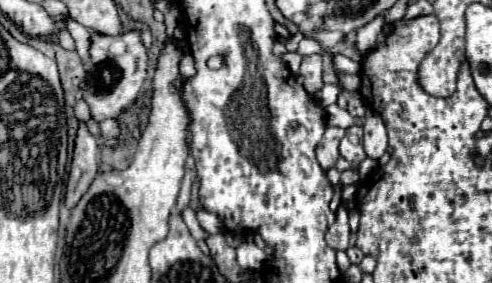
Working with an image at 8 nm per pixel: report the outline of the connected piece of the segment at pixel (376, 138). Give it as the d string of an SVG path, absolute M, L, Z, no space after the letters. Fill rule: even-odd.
M372 109L366 111L364 119L366 119L364 121L364 149L370 159L378 161L386 153L386 147L388 147L386 127L384 127L382 117L374 113Z

